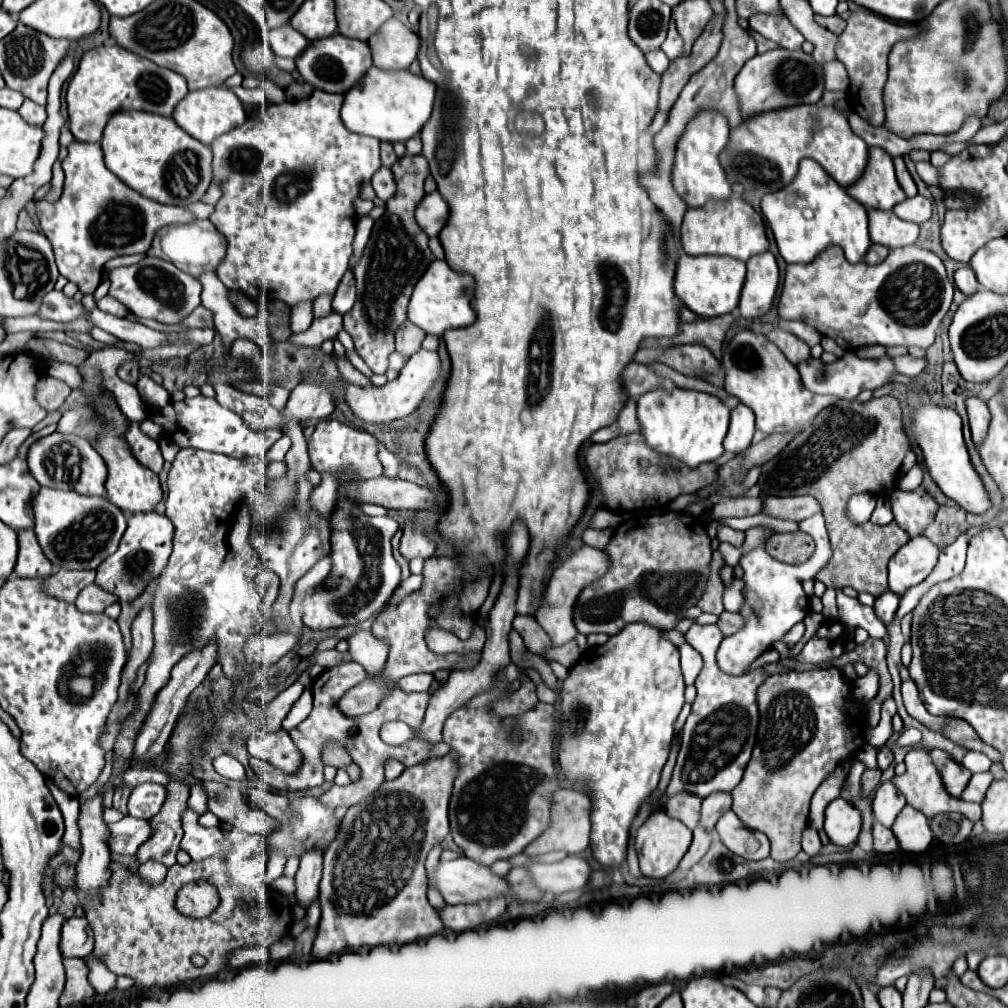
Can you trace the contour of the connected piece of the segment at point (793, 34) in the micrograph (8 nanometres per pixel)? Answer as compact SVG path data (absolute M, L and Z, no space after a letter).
M757 13L749 19L749 27L761 33L765 39L779 43L779 47L783 49L801 49L801 43L805 41L803 35L791 25L785 13L777 13L777 15Z

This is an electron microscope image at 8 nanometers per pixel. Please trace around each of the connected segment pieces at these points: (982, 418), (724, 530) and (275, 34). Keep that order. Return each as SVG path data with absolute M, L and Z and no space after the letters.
M967 397L965 403L967 403L967 415L969 415L969 425L971 425L973 441L975 441L975 445L981 445L983 437L987 435L989 421L991 421L987 403L977 399L977 397Z
M721 527L717 531L717 537L725 537L727 543L731 545L743 545L743 539L745 539L745 533L743 531L735 531L731 527Z
M281 25L277 29L271 29L269 41L271 41L271 47L273 47L275 55L293 57L293 59L299 57L299 53L303 53L303 49L309 43L301 33L291 29L291 25Z

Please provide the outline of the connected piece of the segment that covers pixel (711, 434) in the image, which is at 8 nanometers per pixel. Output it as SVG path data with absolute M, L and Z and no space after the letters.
M655 389L649 393L643 393L637 401L637 417L641 421L643 427L643 437L647 441L647 445L651 445L651 449L655 449L657 453L667 453L691 467L697 467L701 463L709 463L715 461L725 449L723 449L723 437L727 433L729 427L729 407L719 401L717 397L709 395L709 393L701 393L701 391L689 391L689 389Z

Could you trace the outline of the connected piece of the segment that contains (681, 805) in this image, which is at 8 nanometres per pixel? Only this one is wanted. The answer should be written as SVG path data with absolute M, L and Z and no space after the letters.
M679 793L665 803L667 815L683 821L689 829L695 829L699 825L699 809L701 809L701 799L689 793Z

